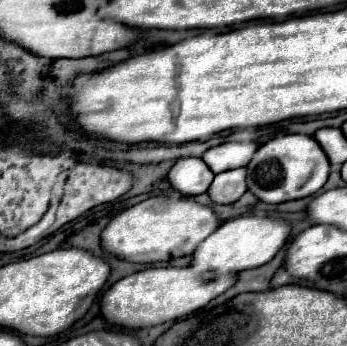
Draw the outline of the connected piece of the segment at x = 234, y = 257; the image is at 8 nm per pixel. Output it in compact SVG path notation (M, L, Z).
M239 216L227 220L195 248L191 266L201 266L205 270L225 270L225 272L259 268L267 264L283 248L283 244L289 238L289 232L291 226L287 222L267 216Z

